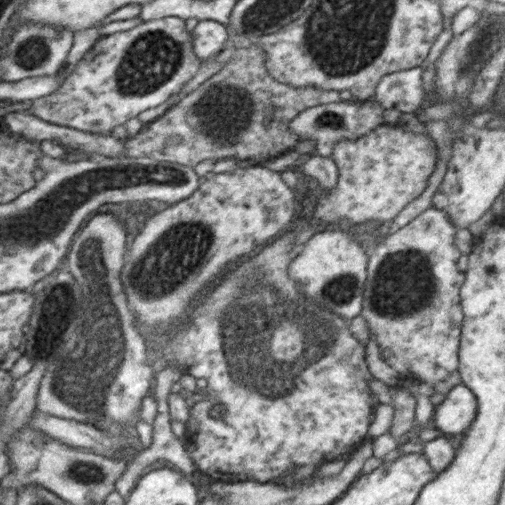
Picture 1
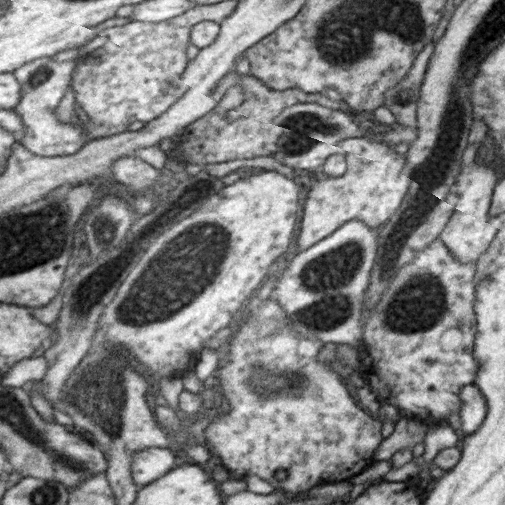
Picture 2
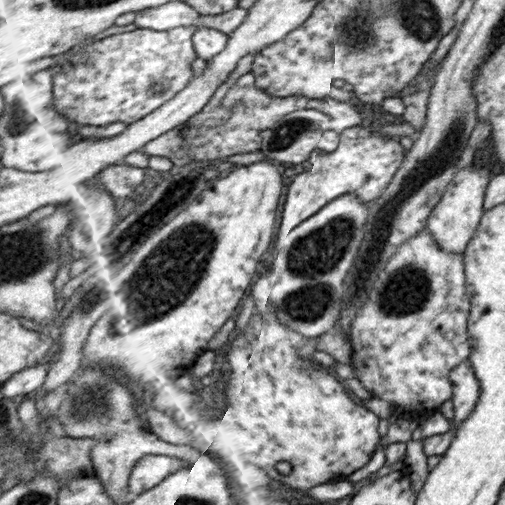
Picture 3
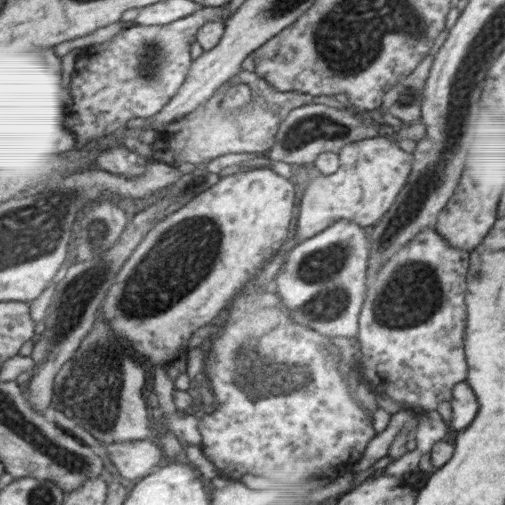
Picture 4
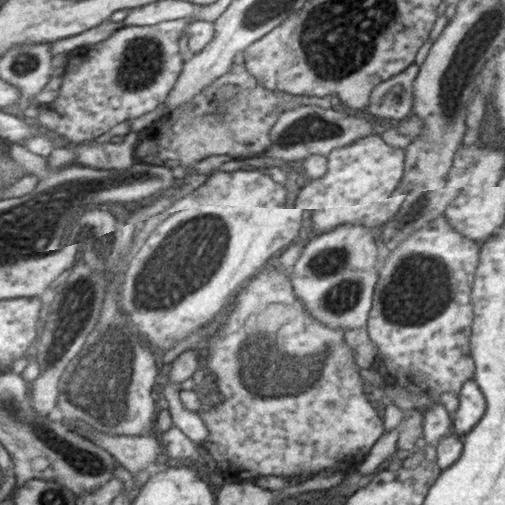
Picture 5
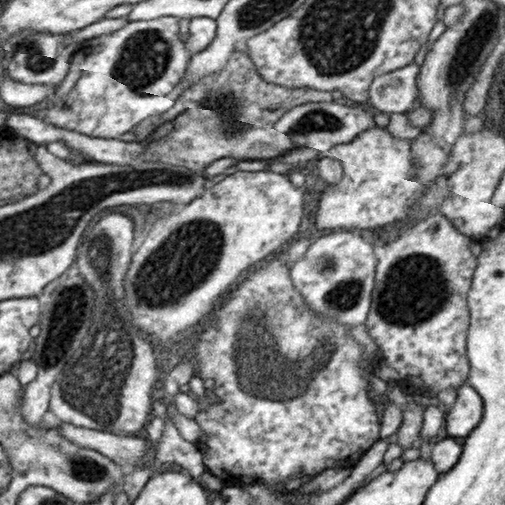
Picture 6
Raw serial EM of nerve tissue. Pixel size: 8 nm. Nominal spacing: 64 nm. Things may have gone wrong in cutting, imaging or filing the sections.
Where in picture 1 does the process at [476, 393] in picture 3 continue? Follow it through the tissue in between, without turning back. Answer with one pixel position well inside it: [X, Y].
[453, 416]

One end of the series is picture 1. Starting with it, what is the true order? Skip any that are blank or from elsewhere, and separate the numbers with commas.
1, 6, 5, 4, 2, 3

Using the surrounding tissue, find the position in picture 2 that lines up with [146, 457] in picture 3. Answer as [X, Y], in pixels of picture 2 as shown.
[153, 452]

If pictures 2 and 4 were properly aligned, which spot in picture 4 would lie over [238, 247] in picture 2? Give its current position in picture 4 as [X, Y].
[232, 244]

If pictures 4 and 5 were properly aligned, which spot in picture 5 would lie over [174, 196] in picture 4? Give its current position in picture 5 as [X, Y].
[165, 197]

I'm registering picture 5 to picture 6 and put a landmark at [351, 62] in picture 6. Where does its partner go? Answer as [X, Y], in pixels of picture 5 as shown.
[350, 65]

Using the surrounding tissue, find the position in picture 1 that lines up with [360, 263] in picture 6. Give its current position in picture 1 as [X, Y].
[352, 261]

